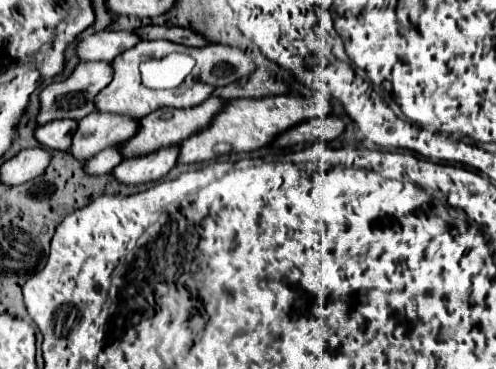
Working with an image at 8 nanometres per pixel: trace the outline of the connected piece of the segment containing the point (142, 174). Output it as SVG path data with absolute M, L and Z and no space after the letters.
M171 145L167 149L161 149L157 153L139 157L139 159L127 159L113 169L113 177L117 177L123 185L143 185L153 183L161 177L165 177L173 167L177 159L177 145Z

